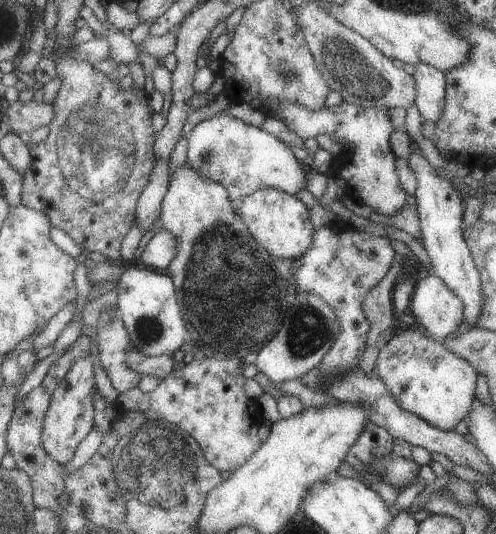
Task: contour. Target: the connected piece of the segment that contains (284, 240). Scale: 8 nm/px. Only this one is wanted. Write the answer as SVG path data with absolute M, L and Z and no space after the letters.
M275 187L257 190L237 205L237 213L247 223L251 235L261 243L261 247L276 258L290 258L293 261L313 247L315 228L311 223L311 211L295 195Z

